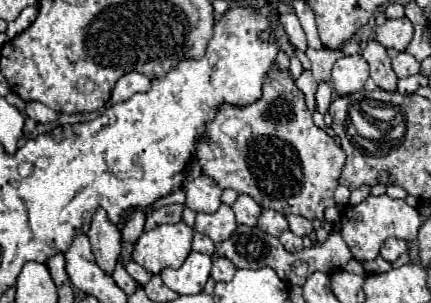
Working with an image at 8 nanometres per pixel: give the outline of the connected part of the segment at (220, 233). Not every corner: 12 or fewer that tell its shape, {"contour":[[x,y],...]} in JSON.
{"contour":[[232,207],[198,213],[194,229],[222,243],[236,229]]}

